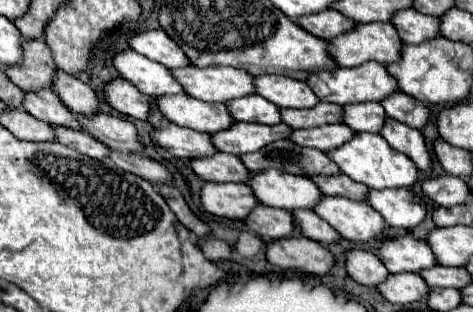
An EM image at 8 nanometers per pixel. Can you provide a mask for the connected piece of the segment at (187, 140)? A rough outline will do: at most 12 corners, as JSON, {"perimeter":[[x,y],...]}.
{"perimeter":[[176,124],[156,128],[150,138],[176,158],[216,152],[210,134]]}

